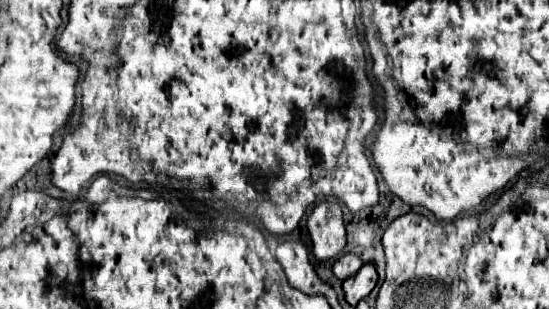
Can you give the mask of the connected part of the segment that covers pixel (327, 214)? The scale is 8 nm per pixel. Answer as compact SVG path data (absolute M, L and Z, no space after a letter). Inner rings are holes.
M318 204L306 226L312 238L312 252L316 260L322 262L342 254L346 246L346 228L340 204Z

